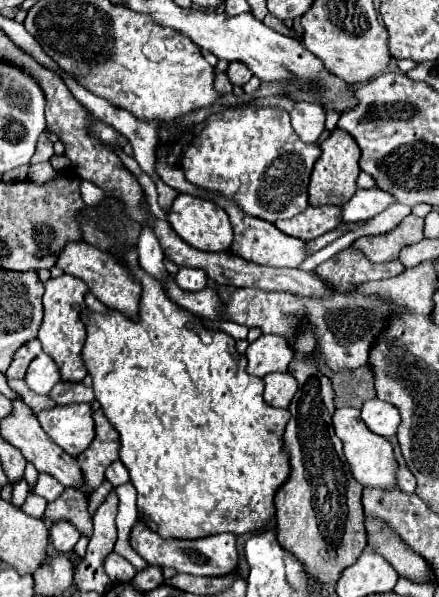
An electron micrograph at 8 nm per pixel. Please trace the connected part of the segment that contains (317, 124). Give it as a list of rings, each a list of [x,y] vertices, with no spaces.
[[[300,101],[290,111],[290,123],[304,143],[316,143],[324,131],[326,115],[318,103]]]

